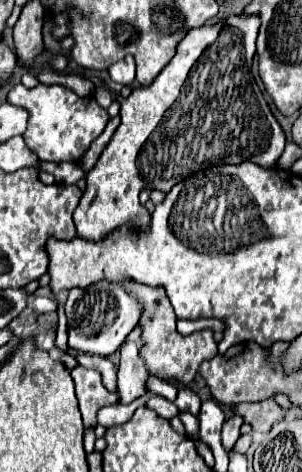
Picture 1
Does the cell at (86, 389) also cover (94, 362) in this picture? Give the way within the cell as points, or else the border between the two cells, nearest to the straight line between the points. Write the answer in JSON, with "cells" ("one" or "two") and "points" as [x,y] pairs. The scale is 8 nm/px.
{"cells":"two","points":[[79,365],[100,372],[103,386],[105,386],[105,388],[109,390],[109,392],[112,392],[113,394],[118,393]]}

